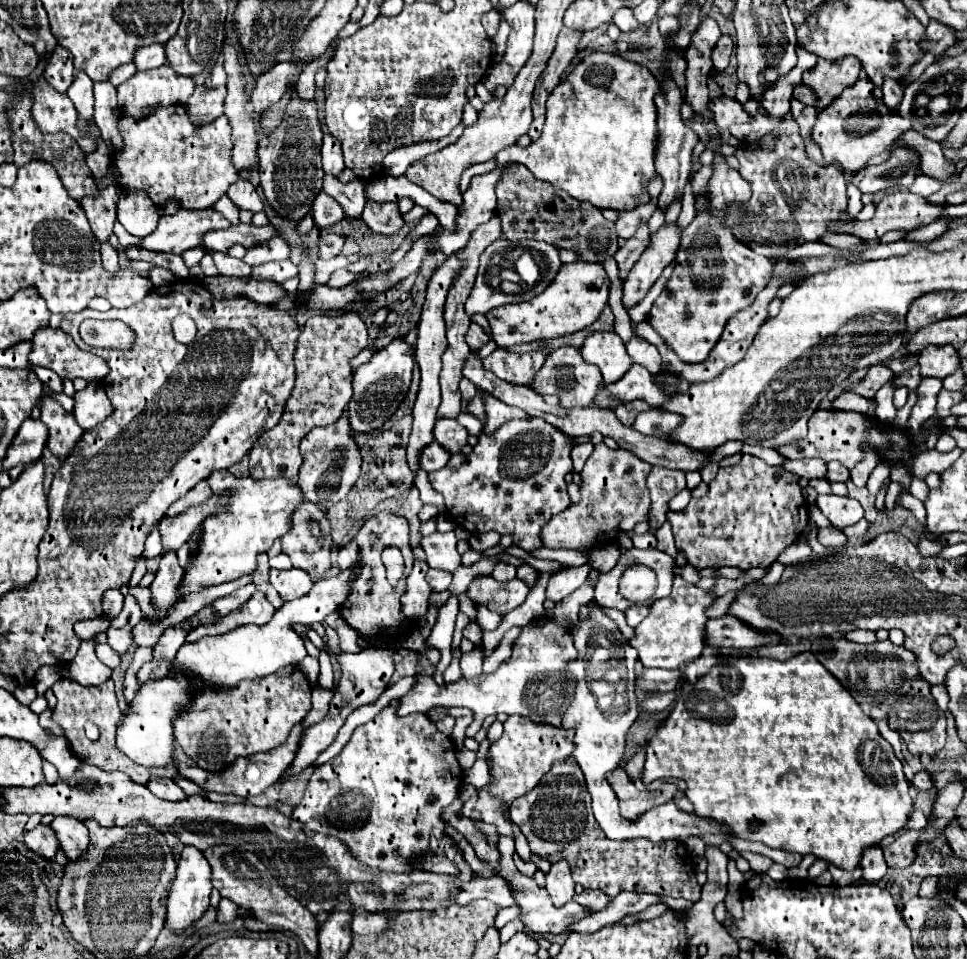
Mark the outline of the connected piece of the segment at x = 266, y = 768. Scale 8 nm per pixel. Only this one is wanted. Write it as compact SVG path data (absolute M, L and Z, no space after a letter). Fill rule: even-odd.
M295 725L293 727L293 733L289 733L289 741L285 741L285 745L277 747L277 749L271 749L271 751L265 751L265 753L257 753L257 755L251 755L251 757L239 757L229 769L221 771L221 773L209 773L205 769L199 769L199 767L189 767L185 763L177 763L177 771L193 781L195 785L203 787L205 791L217 791L217 793L235 793L235 795L243 795L243 797L253 797L253 795L259 795L263 793L269 785L277 783L281 773L289 767L289 763L293 761L295 753L297 753L297 747L299 747L299 739L301 739L301 729L303 725Z

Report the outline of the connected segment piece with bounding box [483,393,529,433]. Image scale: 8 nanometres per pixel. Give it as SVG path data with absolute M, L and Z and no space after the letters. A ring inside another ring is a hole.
M483 393L485 395L485 407L487 407L487 423L485 423L485 433L495 433L499 425L503 425L505 421L509 419L529 419L529 415L523 411L523 409L517 409L517 407L509 407L493 397L489 397L489 393Z

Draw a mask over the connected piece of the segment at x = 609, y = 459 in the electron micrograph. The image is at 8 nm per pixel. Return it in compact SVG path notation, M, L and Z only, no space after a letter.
M603 443L595 445L581 471L581 503L571 505L543 525L543 545L549 549L595 549L613 543L621 531L631 531L639 521L647 521L651 499L645 479L649 471L649 463L625 449L613 451Z

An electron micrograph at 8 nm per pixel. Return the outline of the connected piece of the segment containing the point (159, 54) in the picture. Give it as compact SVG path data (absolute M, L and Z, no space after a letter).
M149 45L149 47L143 47L135 53L135 65L139 71L145 71L145 69L155 69L155 67L161 67L165 65L165 45Z

